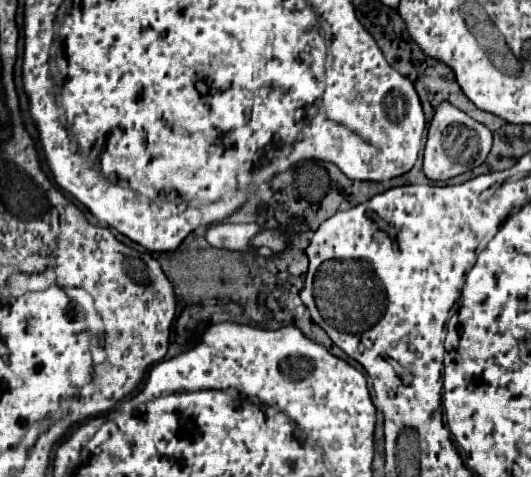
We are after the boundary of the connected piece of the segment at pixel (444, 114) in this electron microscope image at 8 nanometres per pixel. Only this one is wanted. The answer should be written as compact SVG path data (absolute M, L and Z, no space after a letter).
M441 103L435 111L435 117L431 121L427 143L425 143L425 159L423 159L423 171L431 181L447 181L451 177L457 177L465 171L471 171L485 163L493 143L493 133L471 119L469 115L461 113L451 103Z

